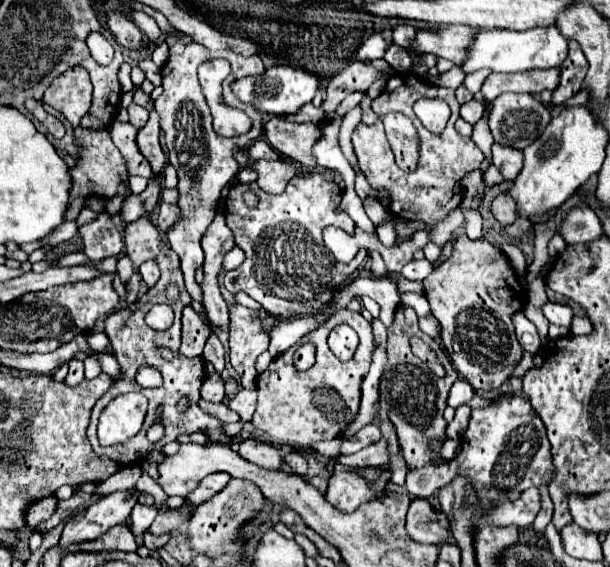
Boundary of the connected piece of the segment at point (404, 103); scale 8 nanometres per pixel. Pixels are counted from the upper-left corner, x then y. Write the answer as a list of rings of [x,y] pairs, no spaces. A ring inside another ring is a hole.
[[[403,78],[403,84],[393,88],[393,90],[385,90],[383,94],[379,94],[375,100],[373,100],[373,112],[383,118],[385,114],[389,112],[401,112],[405,116],[409,116],[419,132],[419,138],[421,138],[421,160],[419,160],[419,166],[415,170],[415,174],[411,172],[403,172],[397,164],[395,164],[395,158],[393,158],[393,152],[391,152],[391,146],[385,138],[385,130],[383,130],[383,122],[377,122],[375,126],[363,126],[359,124],[353,132],[353,146],[355,146],[355,154],[359,158],[359,168],[363,170],[363,174],[369,178],[369,184],[371,188],[379,190],[379,188],[387,188],[389,194],[391,194],[391,212],[399,218],[405,218],[405,220],[421,220],[425,224],[433,224],[433,222],[439,222],[443,220],[451,210],[455,210],[465,192],[463,192],[463,186],[461,186],[461,180],[475,168],[479,168],[479,164],[483,162],[483,152],[475,146],[475,142],[471,138],[465,138],[461,134],[457,134],[455,130],[455,120],[459,116],[459,102],[455,100],[455,92],[451,88],[441,88],[441,86],[427,86],[415,90],[411,86],[407,86],[409,80],[405,82]],[[423,96],[431,96],[431,98],[443,98],[447,104],[451,104],[451,118],[447,122],[447,128],[441,136],[435,136],[431,134],[421,122],[419,118],[415,116],[413,112],[413,104],[423,98]]]

